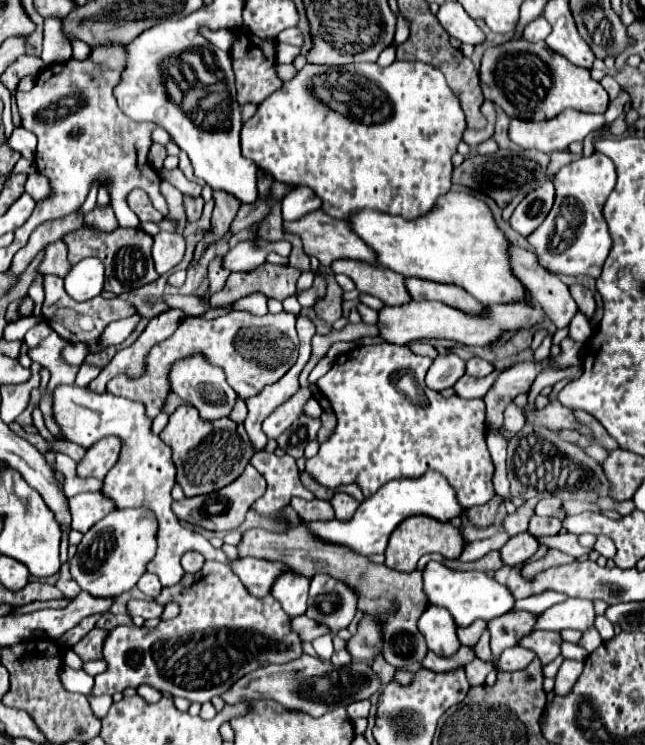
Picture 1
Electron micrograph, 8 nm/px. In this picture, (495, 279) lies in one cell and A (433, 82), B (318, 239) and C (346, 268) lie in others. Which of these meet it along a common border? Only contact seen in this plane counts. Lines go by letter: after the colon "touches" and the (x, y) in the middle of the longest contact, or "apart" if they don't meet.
A: touches (398, 214)
B: touches (363, 241)
C: touches (392, 270)

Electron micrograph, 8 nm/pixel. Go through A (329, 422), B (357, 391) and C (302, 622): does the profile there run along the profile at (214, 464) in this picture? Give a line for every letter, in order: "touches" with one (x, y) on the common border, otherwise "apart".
A: apart
B: apart
C: apart

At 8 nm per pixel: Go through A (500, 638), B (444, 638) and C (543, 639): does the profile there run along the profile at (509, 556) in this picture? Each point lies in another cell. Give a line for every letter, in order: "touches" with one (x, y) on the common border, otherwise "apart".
A: apart
B: apart
C: apart

